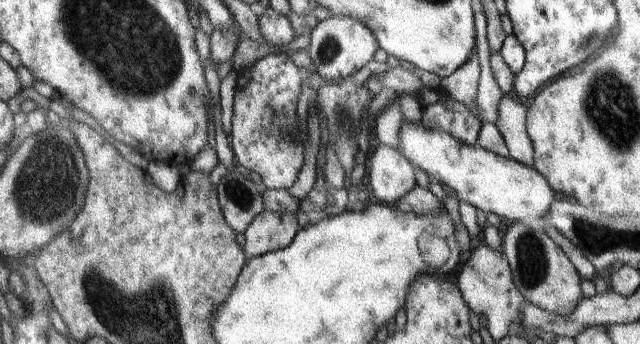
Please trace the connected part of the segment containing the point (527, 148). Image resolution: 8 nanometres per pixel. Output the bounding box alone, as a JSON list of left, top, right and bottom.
[495,96,534,168]

